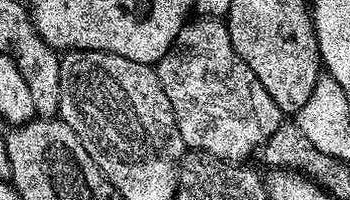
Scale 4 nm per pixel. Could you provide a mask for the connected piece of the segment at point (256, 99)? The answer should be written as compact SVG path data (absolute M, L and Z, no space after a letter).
M198 16L187 21L184 28L176 36L172 48L164 52L164 56L156 63L158 79L164 88L164 96L168 96L168 104L172 104L172 112L176 116L176 124L180 128L180 136L190 150L202 150L225 162L245 163L261 151L262 145L280 128L284 120L282 109L268 96L264 84L240 60L236 48L232 48L232 36L228 32L225 21L218 16Z

